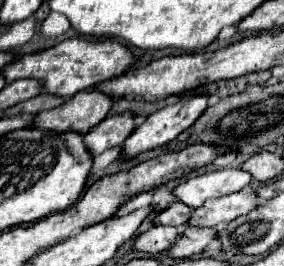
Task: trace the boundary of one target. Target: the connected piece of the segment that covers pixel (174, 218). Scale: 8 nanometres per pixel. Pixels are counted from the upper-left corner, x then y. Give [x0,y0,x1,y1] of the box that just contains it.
[154,202,192,226]

